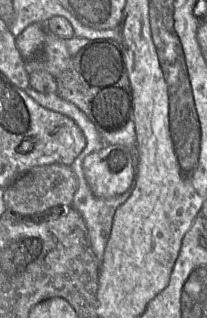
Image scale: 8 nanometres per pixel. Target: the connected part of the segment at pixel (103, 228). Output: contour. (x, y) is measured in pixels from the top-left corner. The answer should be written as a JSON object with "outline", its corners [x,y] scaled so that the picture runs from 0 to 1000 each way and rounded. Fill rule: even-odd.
{"outline":[[[377,487],[338,519],[377,566],[372,597],[338,651],[396,679],[444,786],[478,821],[483,840],[531,745],[546,679],[560,657],[628,619],[657,575],[662,535],[652,553],[643,544],[643,566],[609,604],[546,623],[473,623],[444,607],[411,563],[396,522],[406,500],[411,494],[396,487]]]}

